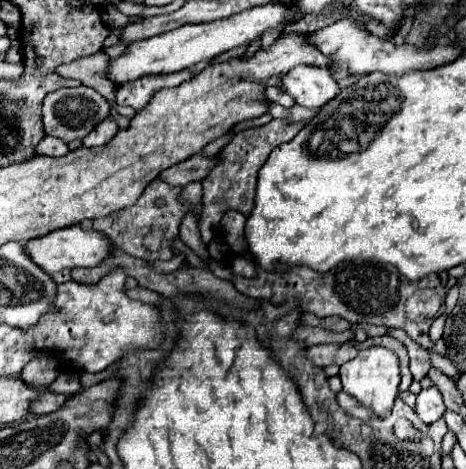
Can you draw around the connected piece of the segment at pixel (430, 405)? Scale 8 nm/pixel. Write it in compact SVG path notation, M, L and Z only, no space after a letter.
M431 386L431 388L419 392L417 402L415 402L415 412L421 418L421 422L425 422L425 424L433 424L443 416L445 404L443 404L443 396L437 390L437 386Z

